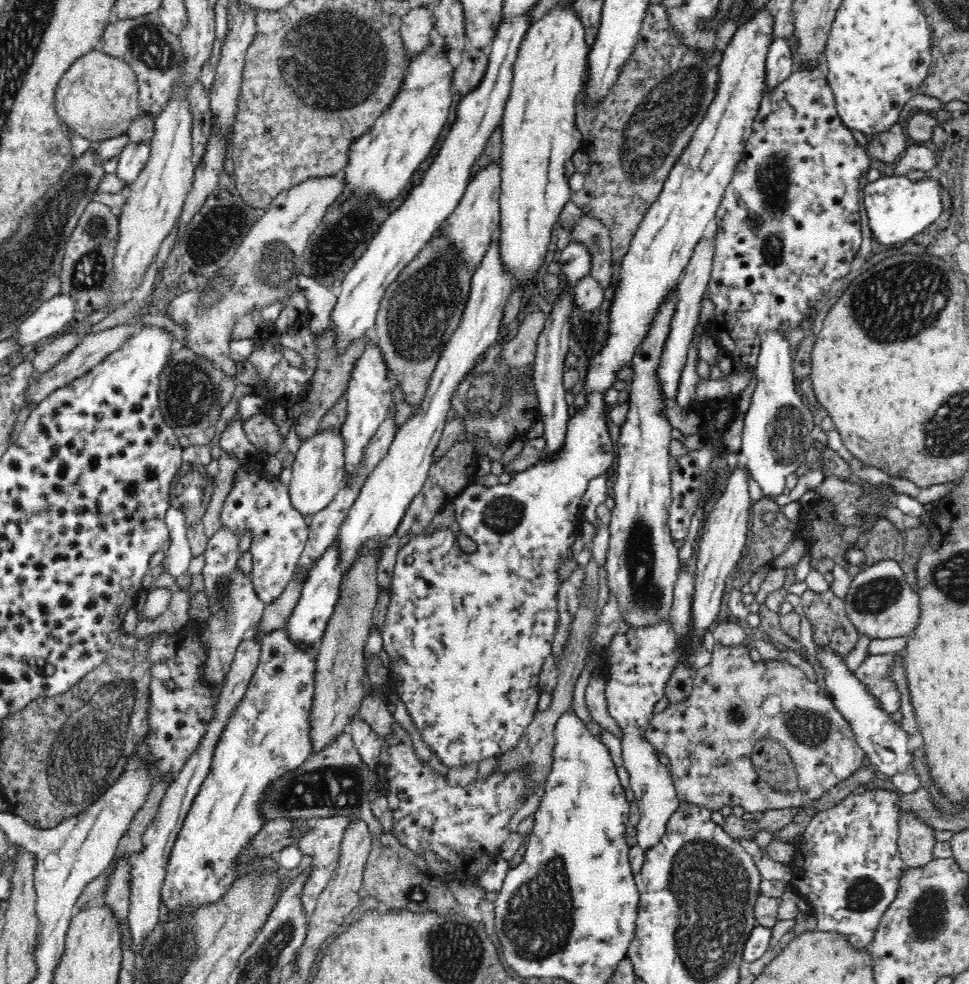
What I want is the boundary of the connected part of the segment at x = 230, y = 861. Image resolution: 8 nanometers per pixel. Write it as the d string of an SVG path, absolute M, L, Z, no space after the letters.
M285 627L263 634L260 660L258 660L256 670L252 674L252 680L250 680L250 684L247 686L244 698L240 700L238 706L234 709L231 719L228 721L222 736L220 736L220 740L213 754L208 776L205 777L200 791L192 802L192 807L189 809L188 815L184 818L183 824L177 832L177 838L171 850L170 859L166 864L165 878L161 888L161 902L169 909L170 913L176 910L176 908L180 908L181 905L191 905L191 908L196 908L196 904L200 905L205 901L214 901L225 892L225 889L232 884L233 878L236 877L236 872L242 871L234 867L234 859L240 855L245 845L253 838L252 836L260 830L260 826L266 824L266 821L261 820L261 816L258 816L257 811L258 800L261 800L262 793L265 792L265 787L269 786L269 781L276 781L285 769L298 768L313 752L311 741L311 710L313 709L312 705L315 693L317 652L318 647L315 646L314 641L312 644L307 644L307 641L292 640L290 631Z

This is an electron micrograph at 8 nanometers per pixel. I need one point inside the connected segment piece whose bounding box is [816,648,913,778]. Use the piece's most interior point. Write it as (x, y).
(885, 743)

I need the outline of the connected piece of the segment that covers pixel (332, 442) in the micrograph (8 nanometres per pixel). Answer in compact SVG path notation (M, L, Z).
M332 424L328 428L321 428L315 436L308 438L295 453L295 460L291 464L292 478L288 486L292 504L304 516L316 514L338 494L343 486L346 467L347 442L341 425Z

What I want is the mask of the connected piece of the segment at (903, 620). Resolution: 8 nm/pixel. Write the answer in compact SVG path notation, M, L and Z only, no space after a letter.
M884 559L862 572L852 580L848 594L843 598L845 609L857 631L870 638L905 637L919 621L920 597L918 589L904 580L901 564L893 559Z

